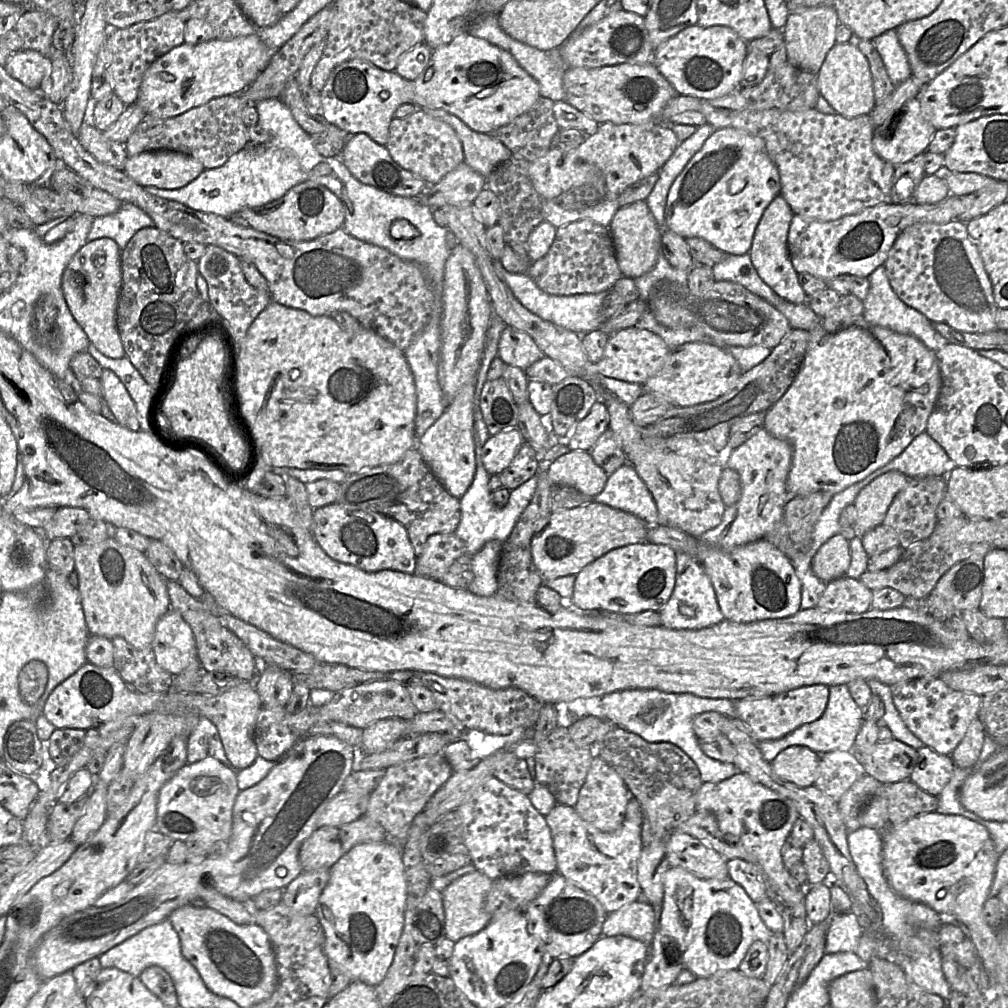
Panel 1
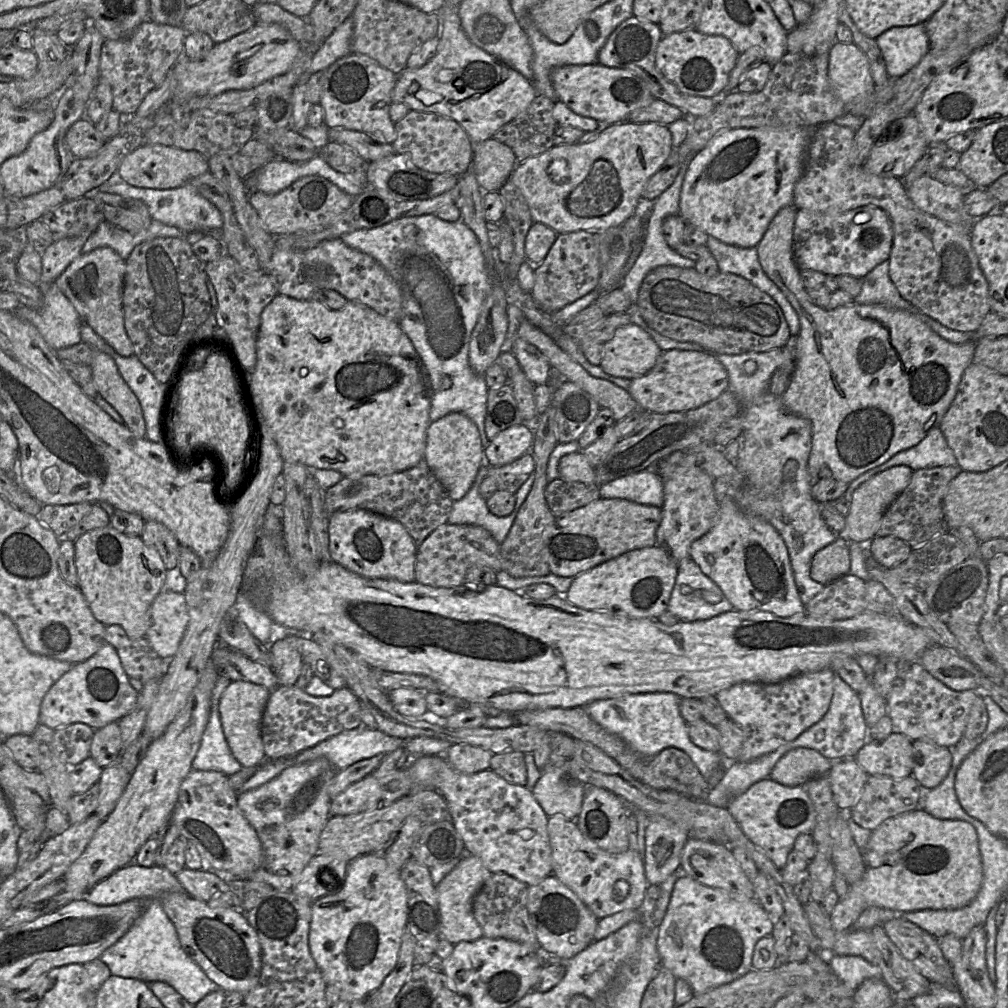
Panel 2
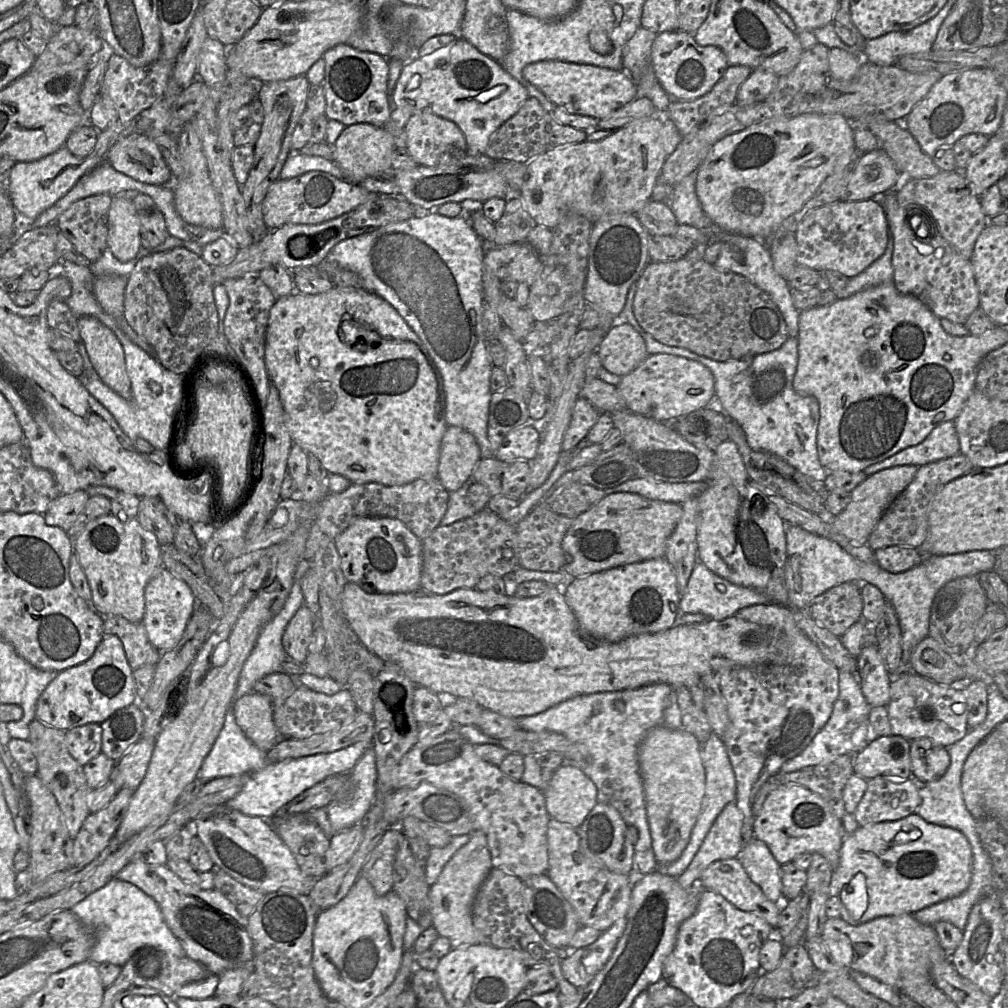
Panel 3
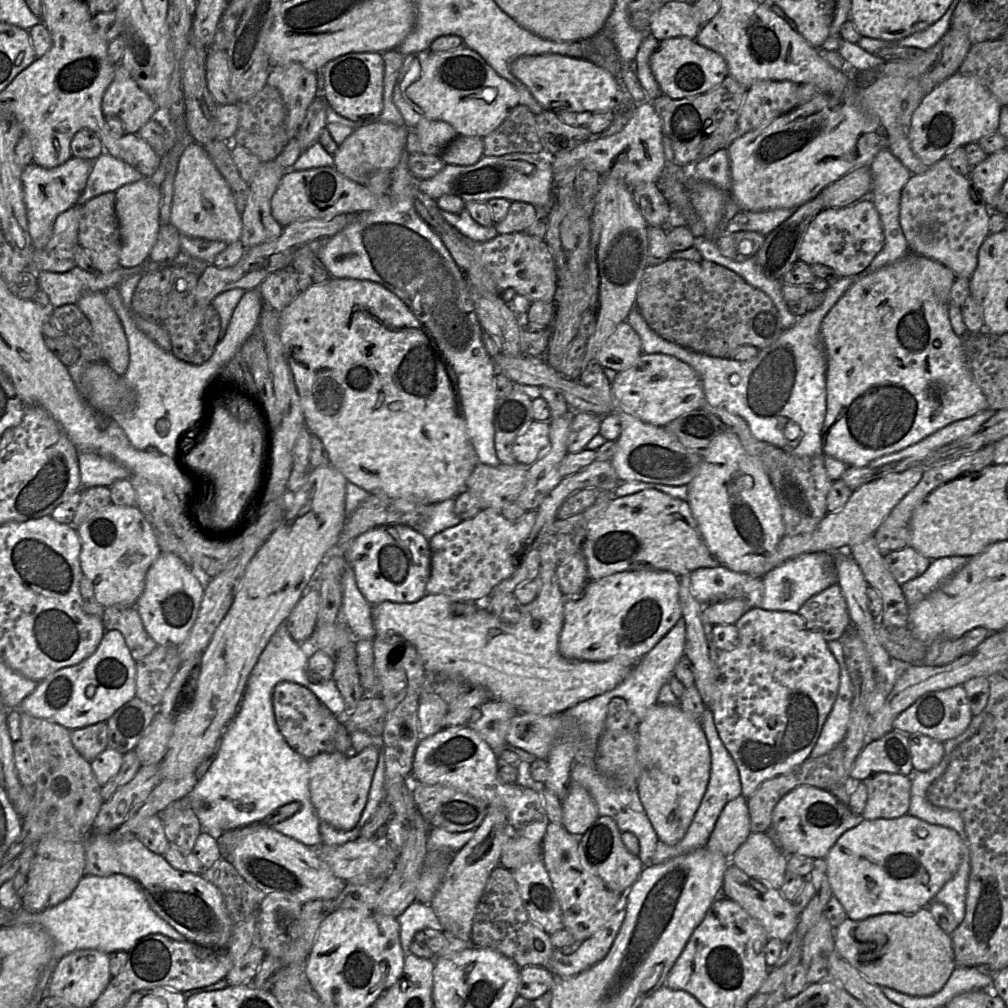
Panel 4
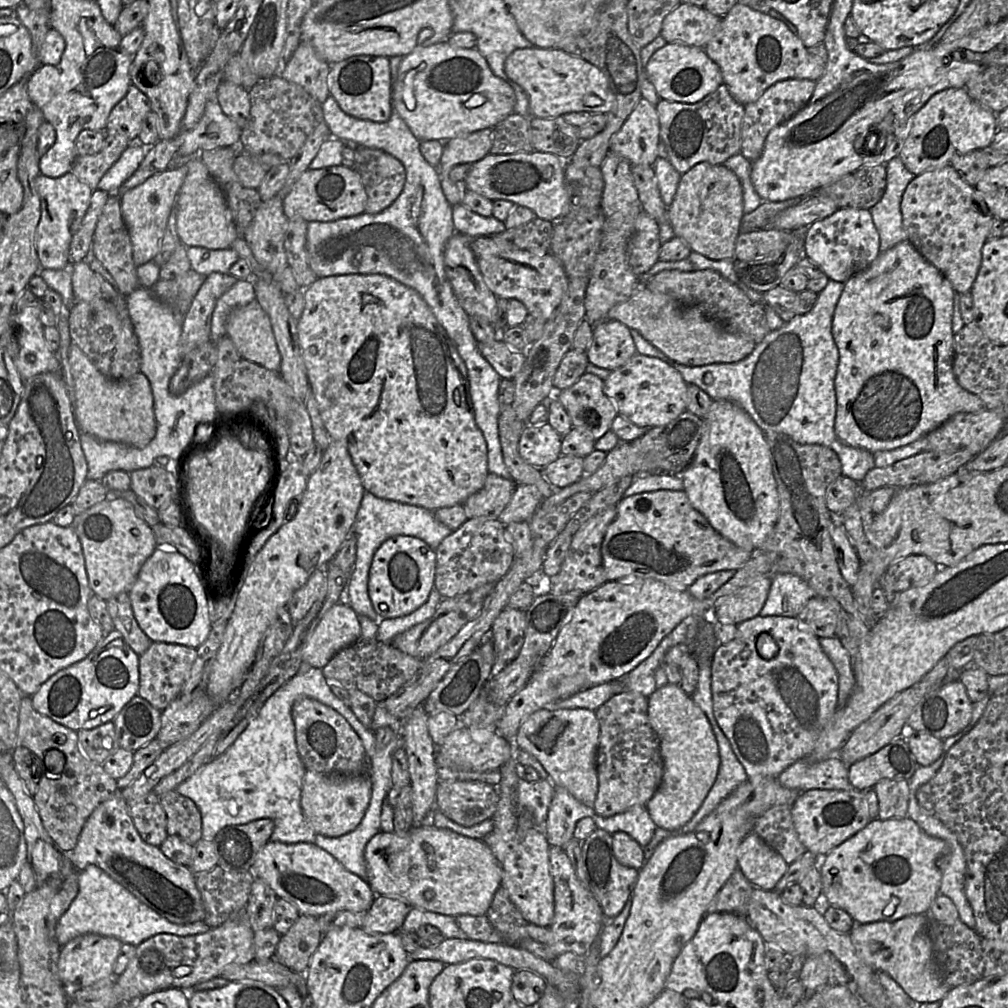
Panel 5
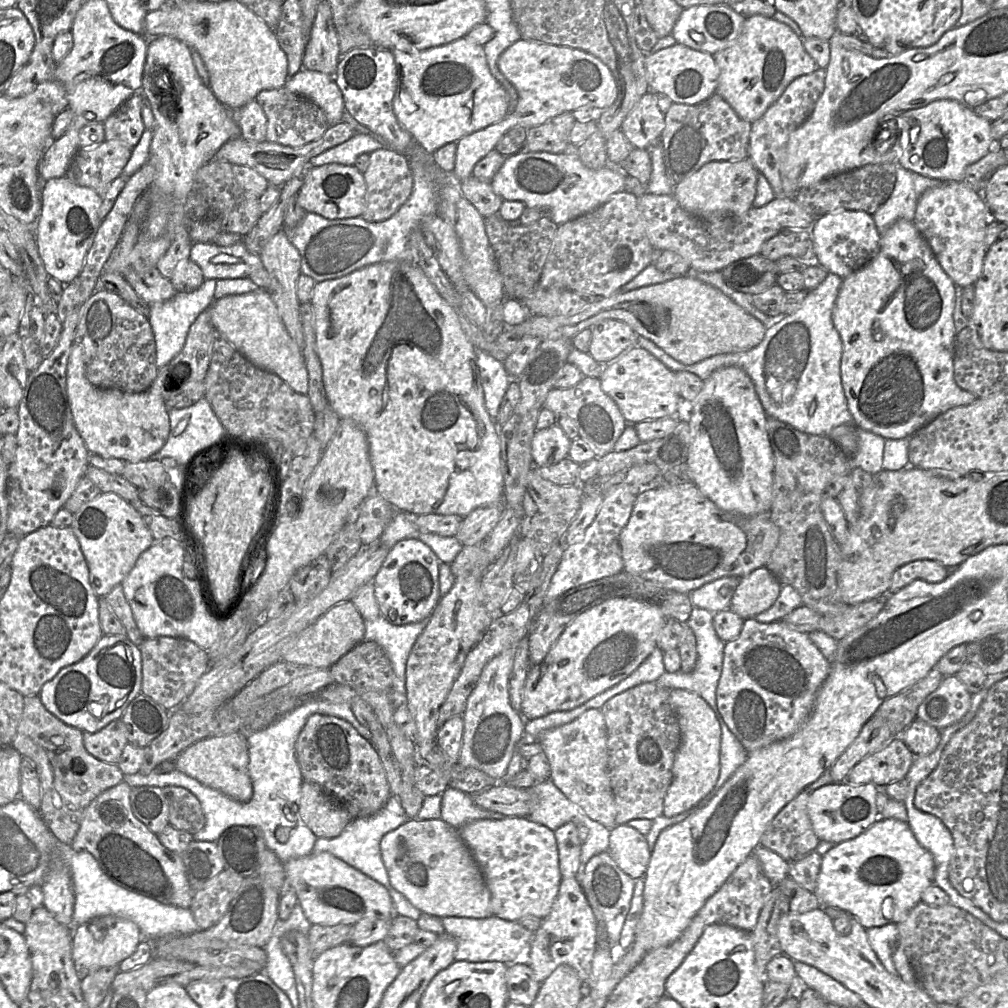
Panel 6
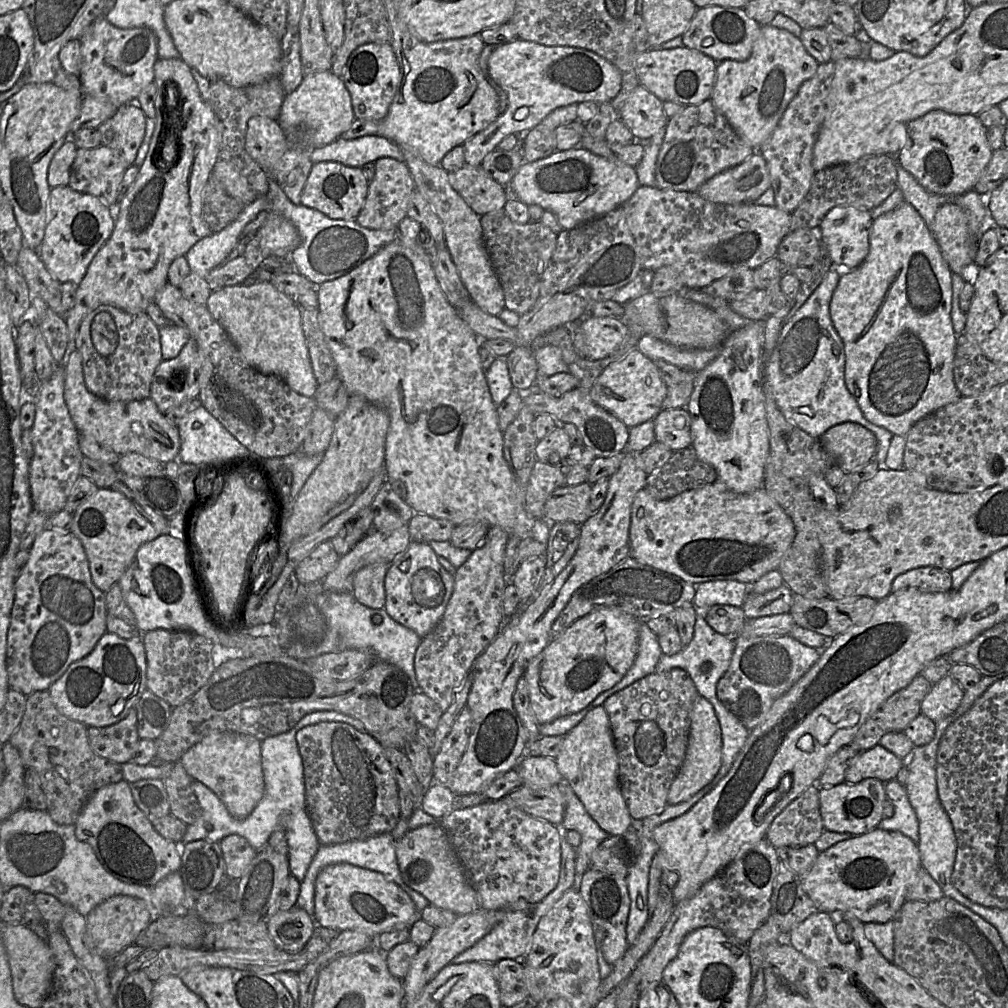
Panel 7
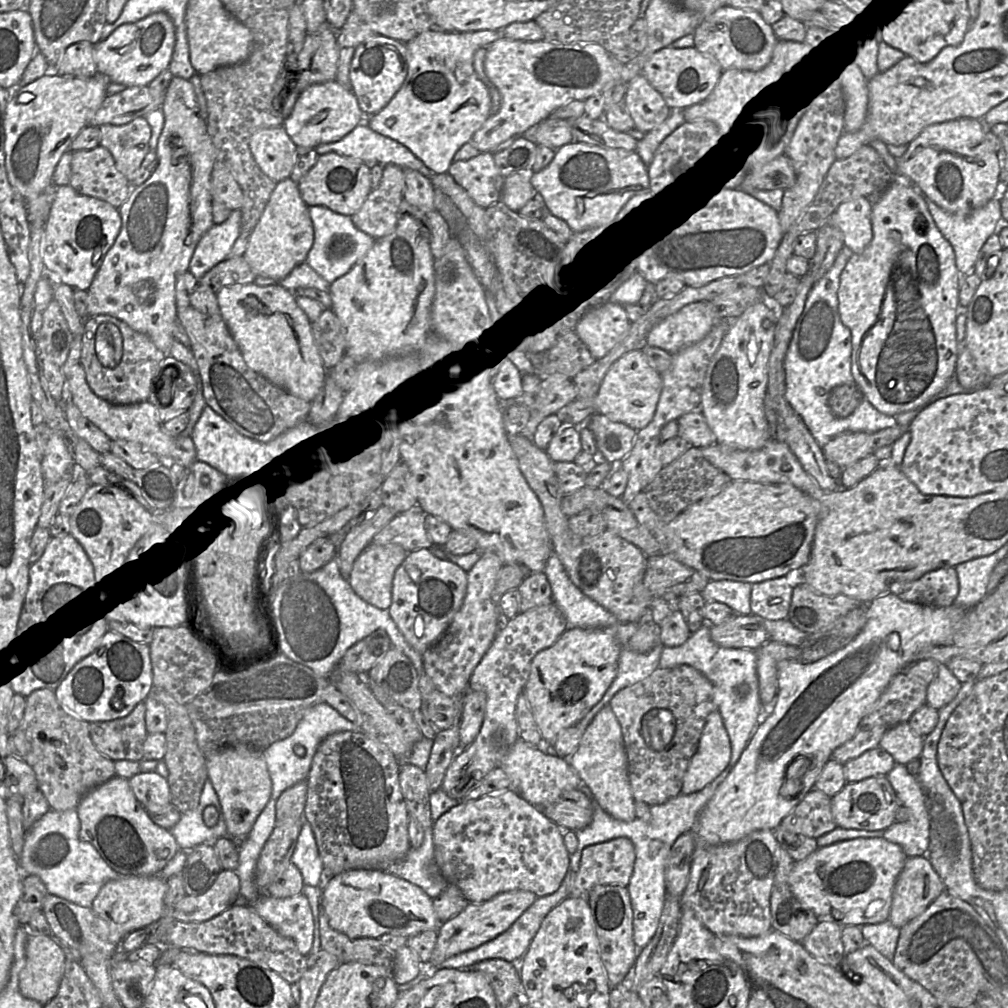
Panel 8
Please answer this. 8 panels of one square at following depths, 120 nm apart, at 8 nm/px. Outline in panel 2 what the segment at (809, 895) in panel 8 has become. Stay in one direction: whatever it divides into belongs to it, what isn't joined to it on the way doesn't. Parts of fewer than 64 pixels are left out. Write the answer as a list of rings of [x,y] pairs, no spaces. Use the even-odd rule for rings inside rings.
[[[921,808],[889,818],[871,831],[866,846],[860,850],[864,863],[862,877],[839,899],[830,920],[836,931],[851,928],[861,913],[869,907],[896,911],[958,909],[968,905],[978,894],[983,867],[975,828],[963,820],[938,819]]]

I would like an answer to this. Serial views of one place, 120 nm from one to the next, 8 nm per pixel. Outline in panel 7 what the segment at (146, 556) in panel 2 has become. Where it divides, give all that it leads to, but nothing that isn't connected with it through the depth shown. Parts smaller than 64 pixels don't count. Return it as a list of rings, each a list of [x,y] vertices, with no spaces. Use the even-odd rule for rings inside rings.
[[[99,488],[73,513],[71,532],[85,550],[92,582],[107,592],[131,565],[138,549],[161,535],[122,493],[111,488]]]

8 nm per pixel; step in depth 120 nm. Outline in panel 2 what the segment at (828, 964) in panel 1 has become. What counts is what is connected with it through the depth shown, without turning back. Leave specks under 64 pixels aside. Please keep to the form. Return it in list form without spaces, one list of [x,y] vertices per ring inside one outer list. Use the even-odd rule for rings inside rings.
[[[829,955],[829,966],[849,989],[857,989],[868,978],[880,978],[881,970],[861,956]]]

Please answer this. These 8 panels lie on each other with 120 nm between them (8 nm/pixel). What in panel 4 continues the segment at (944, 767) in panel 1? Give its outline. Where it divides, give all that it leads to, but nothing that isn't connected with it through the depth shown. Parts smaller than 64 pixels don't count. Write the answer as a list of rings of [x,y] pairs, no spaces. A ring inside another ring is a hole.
[[[919,733],[908,735],[908,740],[914,772],[930,770],[943,759],[942,742]]]

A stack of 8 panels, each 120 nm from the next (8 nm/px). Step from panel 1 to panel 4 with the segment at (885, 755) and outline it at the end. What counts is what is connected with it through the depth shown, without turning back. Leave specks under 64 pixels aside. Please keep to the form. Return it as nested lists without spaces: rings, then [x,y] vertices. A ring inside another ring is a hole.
[[[892,730],[864,745],[853,763],[850,778],[864,781],[878,773],[911,778],[913,772],[908,735]]]

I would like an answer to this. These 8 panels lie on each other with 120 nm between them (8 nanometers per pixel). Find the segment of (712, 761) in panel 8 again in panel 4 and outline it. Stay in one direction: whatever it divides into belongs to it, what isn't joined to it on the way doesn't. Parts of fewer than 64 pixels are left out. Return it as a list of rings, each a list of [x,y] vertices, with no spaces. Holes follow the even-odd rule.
[[[656,703],[639,722],[637,758],[641,767],[637,786],[640,801],[659,841],[674,845],[686,834],[709,781],[710,751],[700,721],[683,712],[679,705]]]

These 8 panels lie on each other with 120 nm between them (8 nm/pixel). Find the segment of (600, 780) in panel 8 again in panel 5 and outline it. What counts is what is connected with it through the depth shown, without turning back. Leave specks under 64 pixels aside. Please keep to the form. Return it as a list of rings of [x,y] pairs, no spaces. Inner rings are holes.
[[[542,708],[521,723],[516,735],[516,744],[544,766],[556,788],[566,789],[579,802],[594,809],[598,792],[596,758],[599,737],[600,727],[595,711],[586,708]]]

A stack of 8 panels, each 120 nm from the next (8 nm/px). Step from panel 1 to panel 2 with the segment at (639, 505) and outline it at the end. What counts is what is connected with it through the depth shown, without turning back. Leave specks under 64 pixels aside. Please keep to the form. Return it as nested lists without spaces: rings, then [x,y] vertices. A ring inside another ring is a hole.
[[[656,470],[629,474],[599,486],[602,499],[625,499],[642,505],[663,505],[663,481]]]

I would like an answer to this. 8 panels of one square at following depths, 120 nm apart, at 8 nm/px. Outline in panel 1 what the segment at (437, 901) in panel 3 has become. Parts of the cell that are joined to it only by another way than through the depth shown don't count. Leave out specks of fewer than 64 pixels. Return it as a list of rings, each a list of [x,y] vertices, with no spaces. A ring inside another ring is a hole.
[[[476,870],[459,877],[449,884],[442,892],[446,938],[453,942],[474,935],[491,922],[491,916],[486,911],[486,897],[492,888],[493,880]]]

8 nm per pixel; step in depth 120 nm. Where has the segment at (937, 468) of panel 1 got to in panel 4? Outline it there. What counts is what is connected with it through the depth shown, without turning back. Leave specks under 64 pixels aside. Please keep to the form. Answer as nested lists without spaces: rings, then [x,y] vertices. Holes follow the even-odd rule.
[[[984,410],[974,416],[954,421],[911,446],[871,461],[867,466],[877,468],[905,458],[925,457],[944,445],[972,435],[980,429],[994,412],[996,411]]]

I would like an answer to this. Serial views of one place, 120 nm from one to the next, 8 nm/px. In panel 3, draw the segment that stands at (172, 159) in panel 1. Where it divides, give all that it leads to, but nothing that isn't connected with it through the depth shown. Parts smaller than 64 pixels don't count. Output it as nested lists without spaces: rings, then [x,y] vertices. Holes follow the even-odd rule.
[[[147,136],[119,139],[109,148],[107,161],[118,172],[143,183],[161,186],[172,178],[158,146]]]

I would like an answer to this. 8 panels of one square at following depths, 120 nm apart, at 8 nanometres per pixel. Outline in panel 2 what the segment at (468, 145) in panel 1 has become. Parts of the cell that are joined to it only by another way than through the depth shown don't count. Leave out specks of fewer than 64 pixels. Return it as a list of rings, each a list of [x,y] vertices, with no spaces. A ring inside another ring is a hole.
[[[494,138],[473,144],[470,170],[484,192],[498,192],[517,165],[510,147]]]

